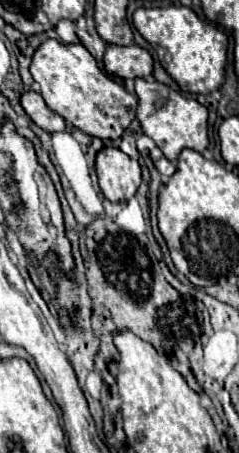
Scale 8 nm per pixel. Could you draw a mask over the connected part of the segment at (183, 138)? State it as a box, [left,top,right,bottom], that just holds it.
[135,78,209,162]

